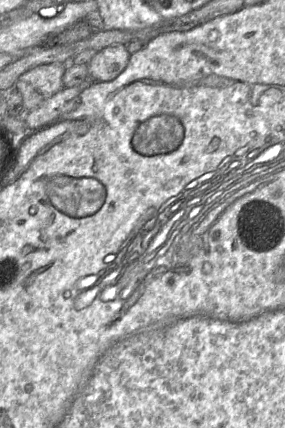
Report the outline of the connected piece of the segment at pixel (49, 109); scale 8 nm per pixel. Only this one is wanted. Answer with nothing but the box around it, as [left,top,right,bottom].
[24,87,80,131]

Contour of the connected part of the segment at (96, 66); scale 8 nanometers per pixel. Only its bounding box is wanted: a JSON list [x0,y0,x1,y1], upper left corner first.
[88,45,130,82]

